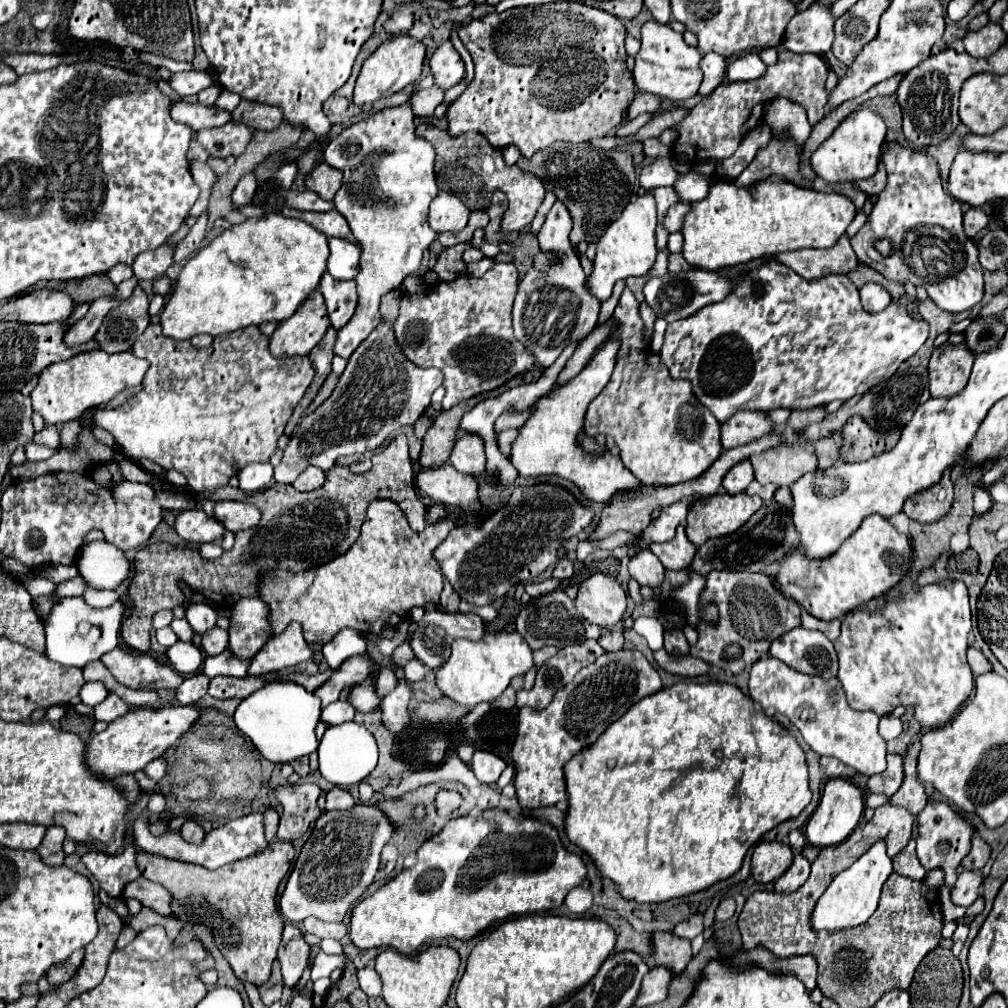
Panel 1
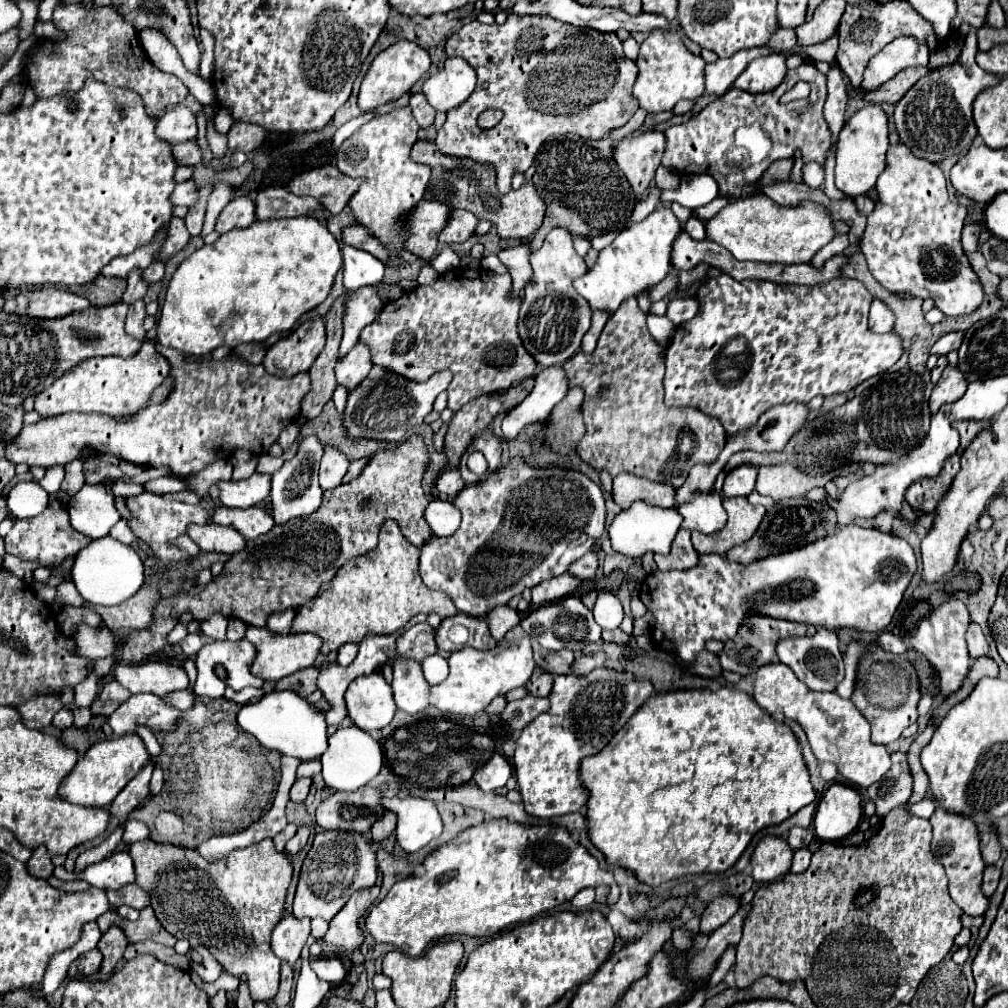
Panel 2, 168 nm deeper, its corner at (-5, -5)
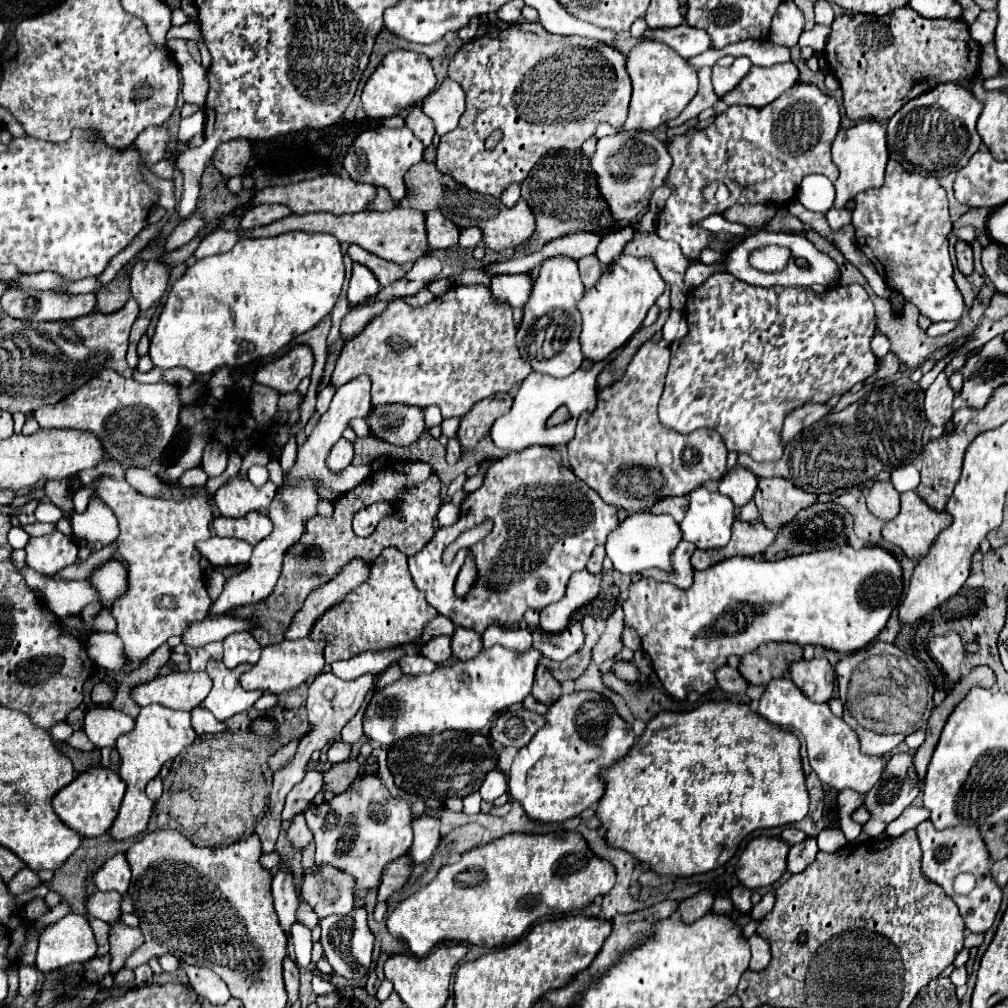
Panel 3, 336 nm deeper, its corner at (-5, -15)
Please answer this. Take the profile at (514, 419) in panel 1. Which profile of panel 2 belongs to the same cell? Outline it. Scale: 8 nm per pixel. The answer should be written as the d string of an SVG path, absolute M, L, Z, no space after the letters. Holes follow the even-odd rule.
M627 298L607 320L595 352L577 352L563 366L571 388L579 386L585 390L581 406L585 436L577 442L577 456L597 474L607 472L615 478L629 472L679 488L691 466L711 464L721 454L727 436L717 418L695 408L667 408L663 404L665 360L661 350L659 342L647 330L637 298ZM685 442L691 442L687 452L683 448ZM679 456L685 458L683 470L679 470Z

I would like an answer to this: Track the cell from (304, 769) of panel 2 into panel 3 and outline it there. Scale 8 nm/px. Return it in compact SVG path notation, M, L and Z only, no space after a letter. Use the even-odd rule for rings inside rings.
M335 740L331 744L331 748L327 750L327 762L329 764L339 764L343 760L347 760L351 754L351 746L349 744L343 744L341 740Z

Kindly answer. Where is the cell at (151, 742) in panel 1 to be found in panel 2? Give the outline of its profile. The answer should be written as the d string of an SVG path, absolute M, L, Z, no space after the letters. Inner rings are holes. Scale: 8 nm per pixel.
M127 734L127 736L115 738L115 740L105 740L105 742L93 744L83 754L83 758L79 758L79 762L71 770L71 774L67 774L67 778L61 782L57 796L61 800L67 800L67 802L77 804L77 806L105 808L137 776L137 772L149 760L151 760L151 756L149 756L143 740L137 734Z

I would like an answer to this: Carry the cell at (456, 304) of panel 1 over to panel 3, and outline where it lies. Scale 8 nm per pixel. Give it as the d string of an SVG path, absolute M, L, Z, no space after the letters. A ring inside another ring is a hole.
M451 286L433 302L413 308L401 298L389 302L387 310L379 314L367 328L349 340L337 360L331 380L335 386L349 382L359 374L367 374L373 382L371 404L407 404L407 406L439 406L443 418L465 416L475 402L491 394L509 392L517 382L525 380L533 368L519 356L515 346L517 324L513 310L505 302L495 302L489 286Z

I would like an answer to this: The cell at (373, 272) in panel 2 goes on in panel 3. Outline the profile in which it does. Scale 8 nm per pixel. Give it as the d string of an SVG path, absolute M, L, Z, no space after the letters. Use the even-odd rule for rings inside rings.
M353 264L351 270L351 280L349 280L349 288L347 288L347 298L351 304L359 304L361 300L375 296L381 290L375 274L363 266L363 264Z

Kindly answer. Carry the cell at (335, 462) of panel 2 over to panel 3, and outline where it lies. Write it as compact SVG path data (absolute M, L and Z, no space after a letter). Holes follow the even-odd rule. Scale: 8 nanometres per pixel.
M339 438L331 448L331 452L327 454L327 468L337 474L351 464L351 458L353 458L353 444L345 438Z

